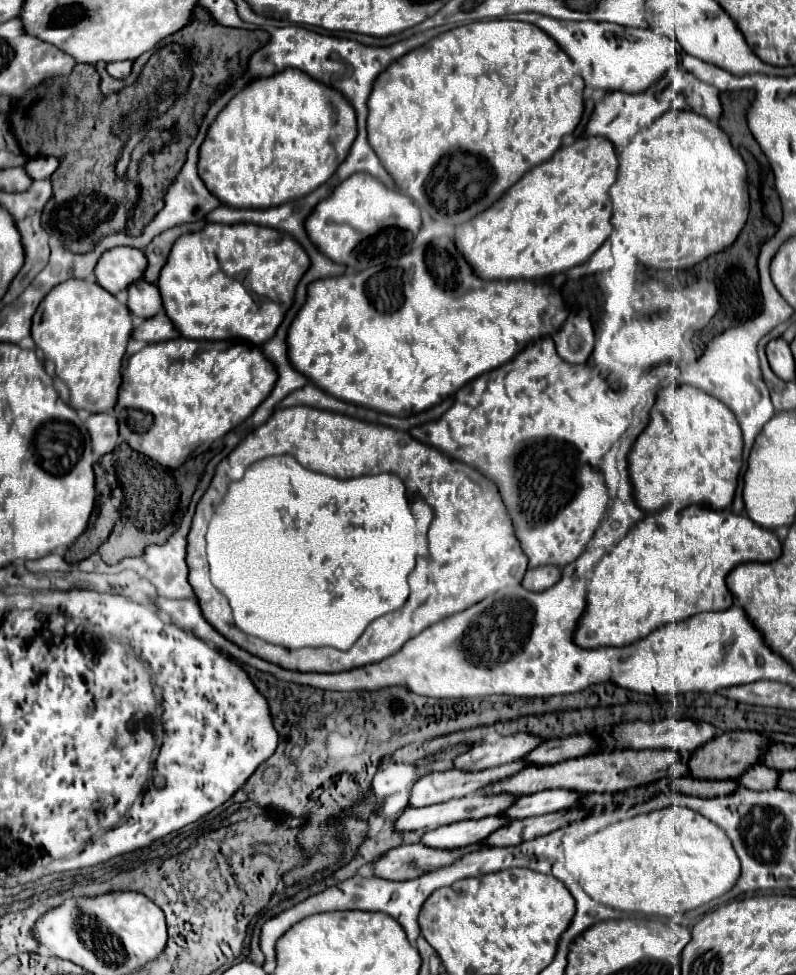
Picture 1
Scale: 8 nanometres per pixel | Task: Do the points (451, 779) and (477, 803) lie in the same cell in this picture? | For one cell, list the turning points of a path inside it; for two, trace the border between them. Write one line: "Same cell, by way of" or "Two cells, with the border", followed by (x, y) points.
Two cells, with the border (410, 807), (431, 806), (432, 804), (439, 804), (442, 802), (453, 800), (454, 798), (463, 798), (469, 796), (470, 794), (480, 792)

